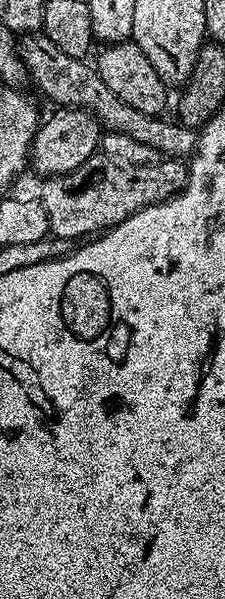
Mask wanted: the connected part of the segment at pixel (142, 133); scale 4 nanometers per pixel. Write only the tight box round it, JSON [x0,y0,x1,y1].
[19,31,195,159]

